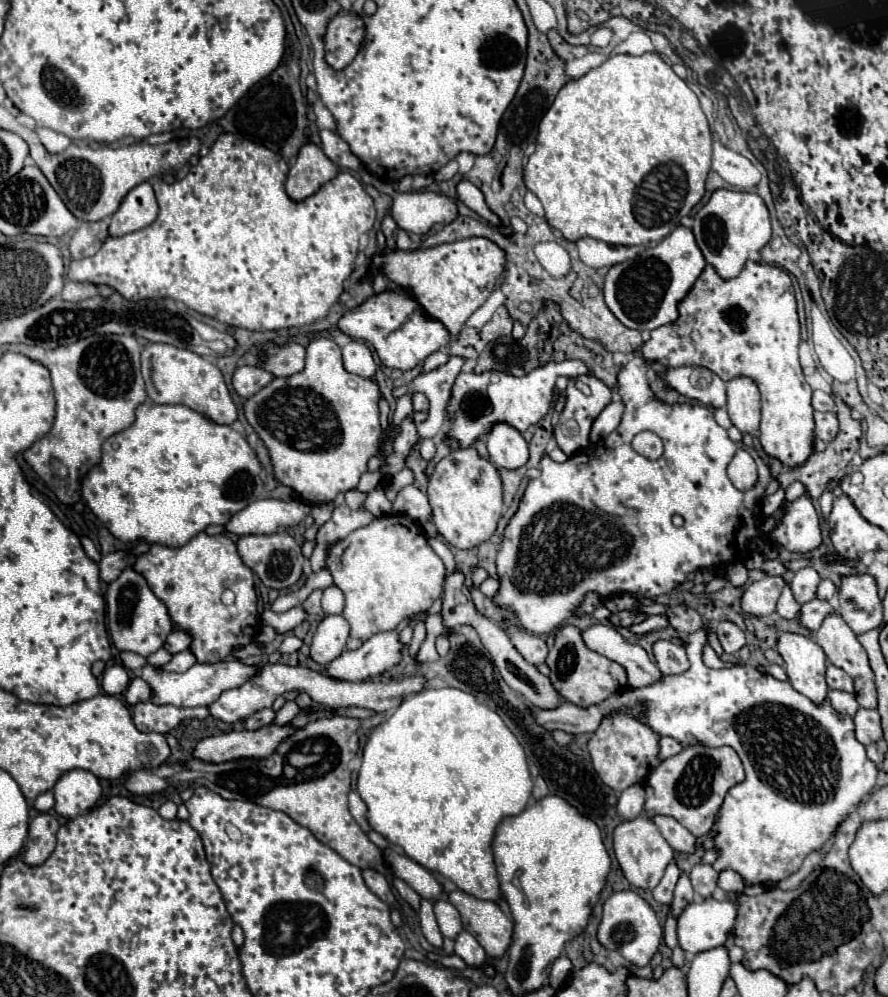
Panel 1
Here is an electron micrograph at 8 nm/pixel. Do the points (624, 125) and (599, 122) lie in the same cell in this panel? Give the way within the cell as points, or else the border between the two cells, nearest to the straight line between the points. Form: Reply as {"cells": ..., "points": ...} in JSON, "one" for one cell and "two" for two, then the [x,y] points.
{"cells":"one","points":[[613,126]]}

